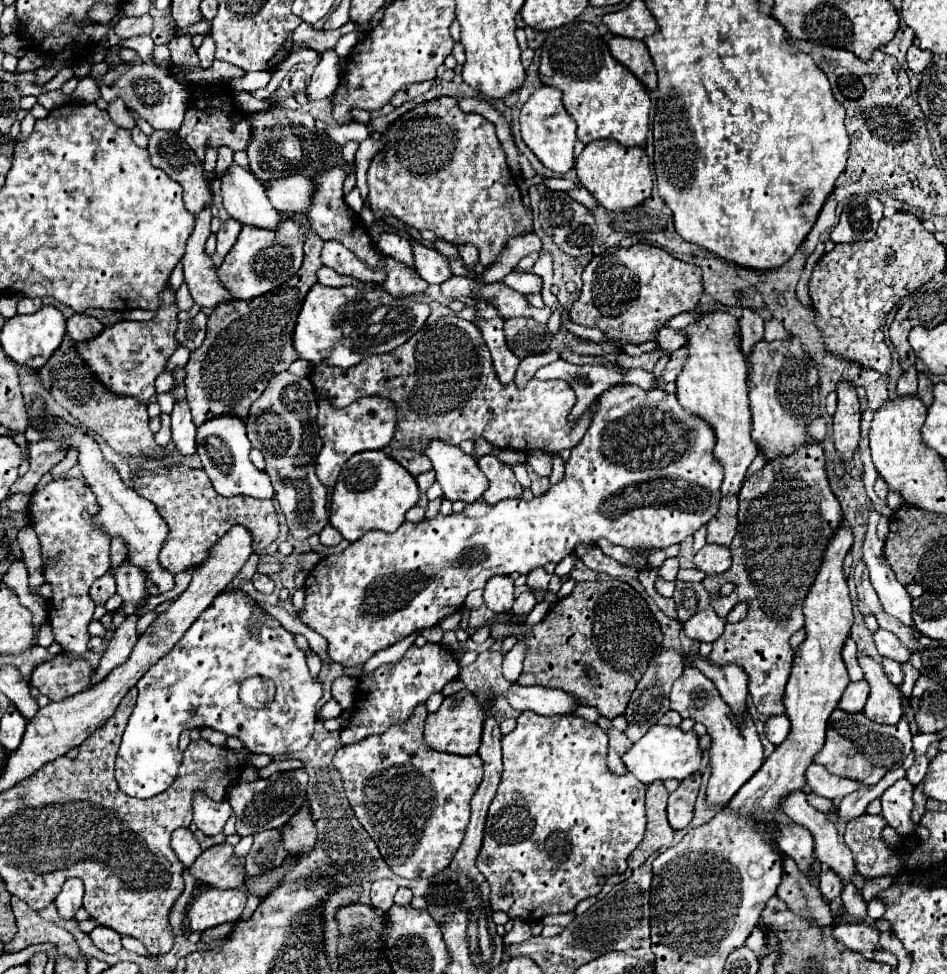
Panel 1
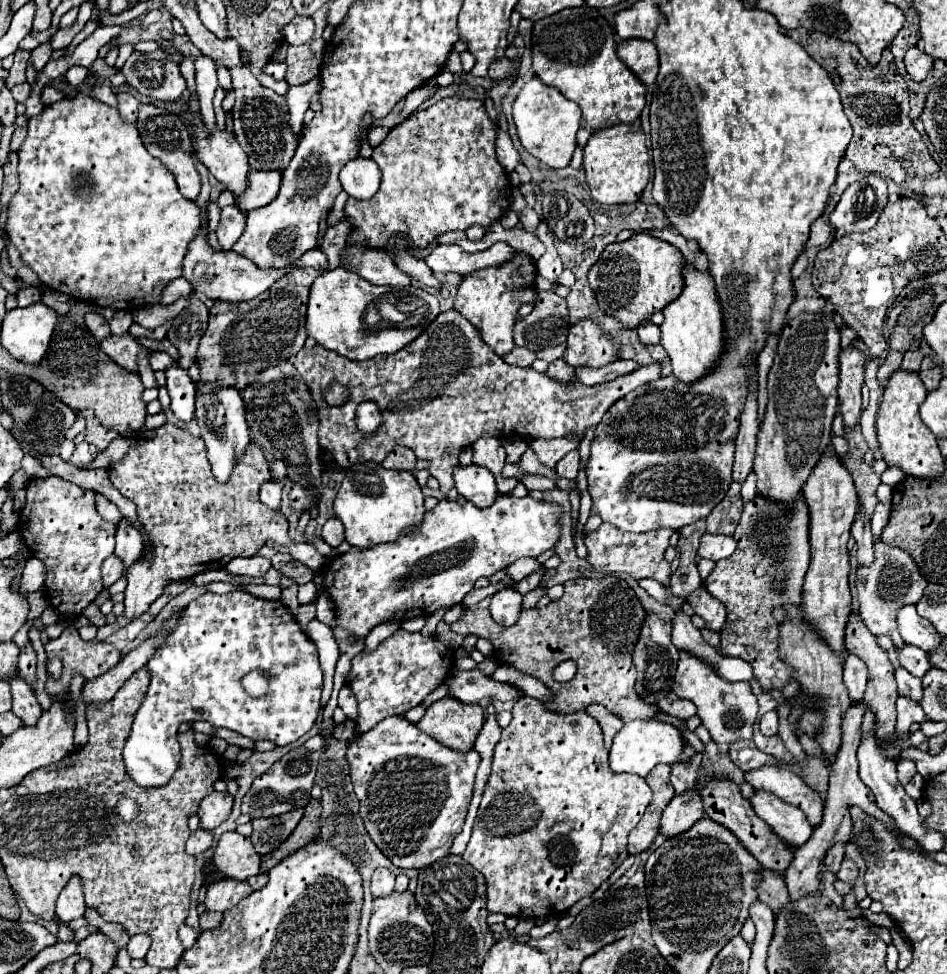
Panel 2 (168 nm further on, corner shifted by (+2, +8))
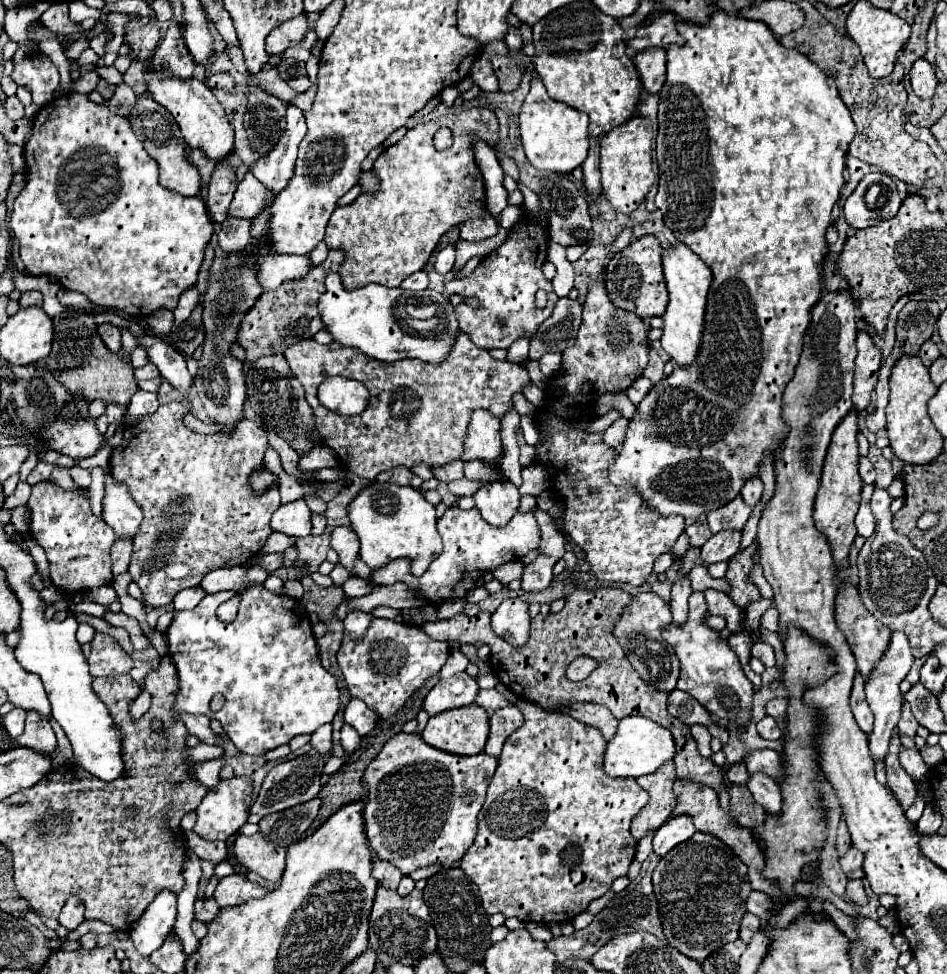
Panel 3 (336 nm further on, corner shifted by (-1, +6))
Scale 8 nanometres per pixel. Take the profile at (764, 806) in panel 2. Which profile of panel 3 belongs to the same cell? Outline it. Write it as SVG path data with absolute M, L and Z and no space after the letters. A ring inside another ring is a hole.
M756 772L756 774L750 774L748 778L748 790L752 792L754 800L764 806L766 812L770 814L778 814L780 808L782 808L782 794L780 794L780 786L766 774L762 772Z

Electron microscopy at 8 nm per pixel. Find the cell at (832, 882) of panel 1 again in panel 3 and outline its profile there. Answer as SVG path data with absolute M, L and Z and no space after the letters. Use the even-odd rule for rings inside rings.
M842 818L840 824L838 824L838 836L836 836L836 850L838 850L838 856L842 856L850 846L852 846L850 832L848 832L848 826L846 826L844 818Z

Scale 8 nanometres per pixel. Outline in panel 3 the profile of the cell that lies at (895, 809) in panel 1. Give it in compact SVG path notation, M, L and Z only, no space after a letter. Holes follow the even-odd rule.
M900 748L900 762L914 780L922 780L928 776L928 768L916 748Z

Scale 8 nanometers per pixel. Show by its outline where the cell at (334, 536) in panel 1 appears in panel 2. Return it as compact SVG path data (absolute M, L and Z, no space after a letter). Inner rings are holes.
M329 518L321 530L321 538L329 544L329 546L339 546L343 540L345 540L345 534L343 534L343 524L341 520L337 518Z

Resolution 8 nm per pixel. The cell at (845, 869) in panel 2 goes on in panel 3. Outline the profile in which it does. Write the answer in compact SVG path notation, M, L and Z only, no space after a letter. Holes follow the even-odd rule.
M850 848L842 858L840 858L840 866L842 866L842 870L844 872L852 872L852 870L858 870L858 868L862 868L862 854L860 854L860 850L856 850L856 848Z

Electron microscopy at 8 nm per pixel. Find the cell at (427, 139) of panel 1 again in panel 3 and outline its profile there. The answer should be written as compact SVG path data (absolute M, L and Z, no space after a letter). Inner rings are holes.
M470 108L460 114L418 124L374 162L380 188L372 194L362 192L352 204L334 210L324 242L328 248L344 252L338 274L346 290L356 290L372 282L398 288L406 276L424 268L444 232L466 220L488 216L484 206L484 182L472 154L472 134L494 146L498 120L488 108ZM440 128L452 132L454 144L450 148L434 148L432 140Z

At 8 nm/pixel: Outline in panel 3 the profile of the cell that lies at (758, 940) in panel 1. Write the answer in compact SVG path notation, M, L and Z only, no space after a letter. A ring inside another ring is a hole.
M746 912L744 918L742 918L742 922L740 922L740 940L746 944L754 936L754 932L760 930L760 926L762 926L760 918L756 918L754 914Z

